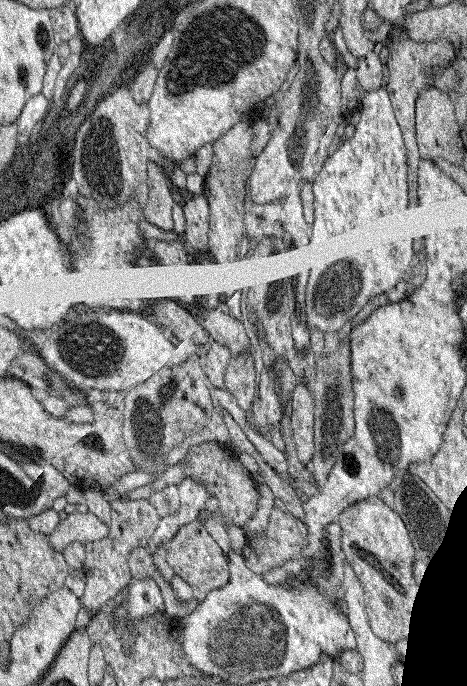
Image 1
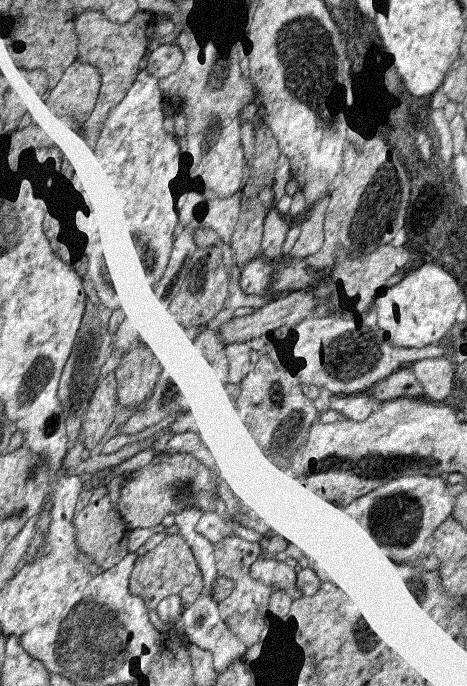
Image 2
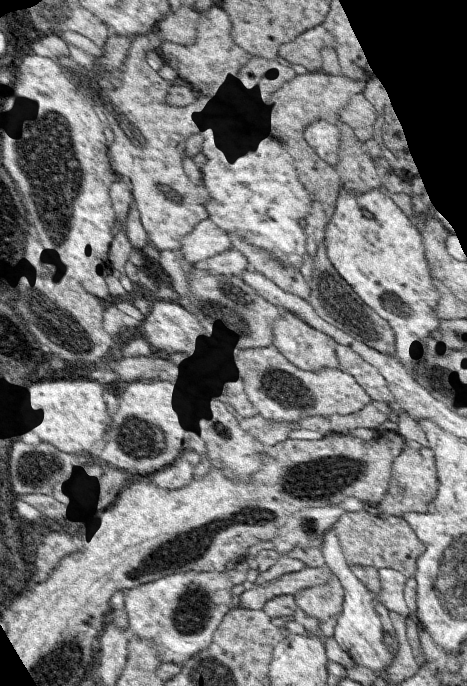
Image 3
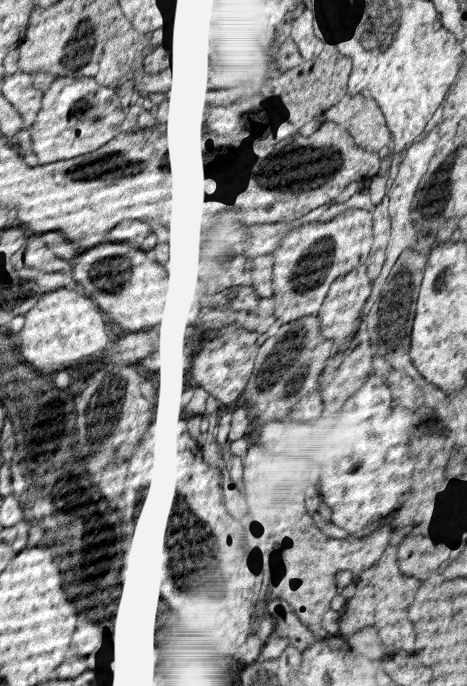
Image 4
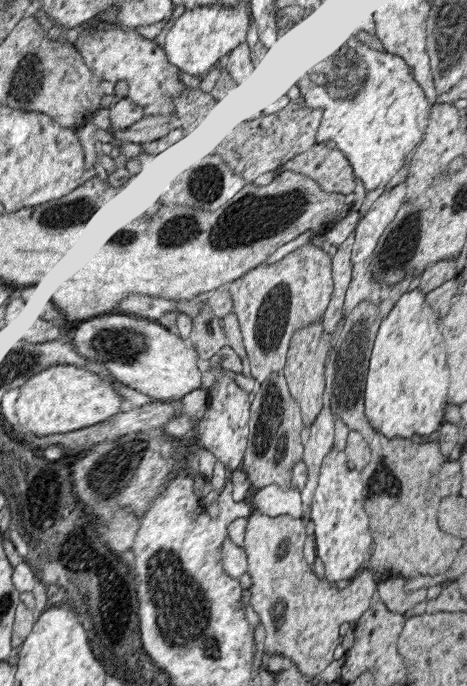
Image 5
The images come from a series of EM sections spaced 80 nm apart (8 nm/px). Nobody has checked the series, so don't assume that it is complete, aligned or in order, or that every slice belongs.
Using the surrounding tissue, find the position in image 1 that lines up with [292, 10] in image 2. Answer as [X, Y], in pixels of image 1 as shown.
[250, 8]

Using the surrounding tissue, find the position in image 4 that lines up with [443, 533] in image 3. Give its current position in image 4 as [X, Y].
[373, 63]

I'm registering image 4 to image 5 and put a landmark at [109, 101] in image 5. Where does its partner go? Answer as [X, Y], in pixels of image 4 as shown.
[140, 58]

